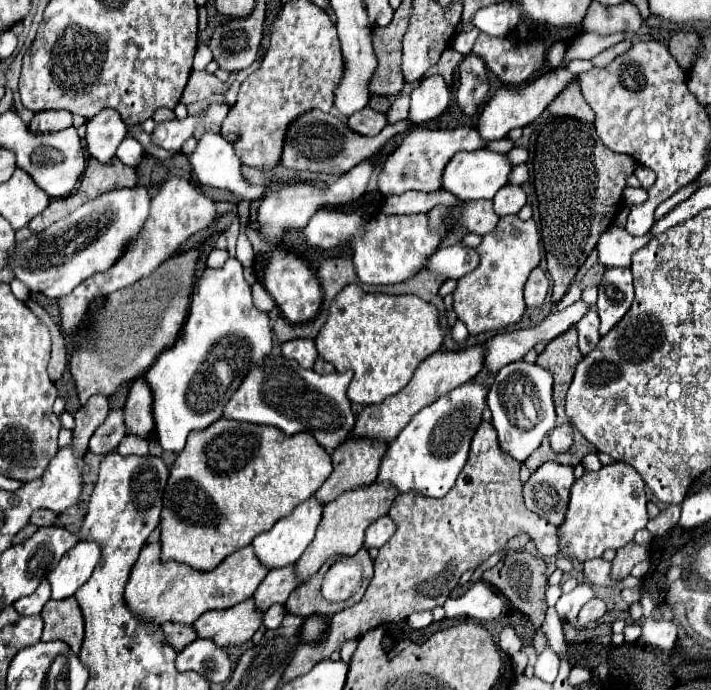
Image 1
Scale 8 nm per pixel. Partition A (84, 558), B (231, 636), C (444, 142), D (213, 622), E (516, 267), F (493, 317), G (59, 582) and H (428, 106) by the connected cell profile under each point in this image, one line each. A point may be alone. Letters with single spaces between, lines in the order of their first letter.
A G
B D
C
E F
H

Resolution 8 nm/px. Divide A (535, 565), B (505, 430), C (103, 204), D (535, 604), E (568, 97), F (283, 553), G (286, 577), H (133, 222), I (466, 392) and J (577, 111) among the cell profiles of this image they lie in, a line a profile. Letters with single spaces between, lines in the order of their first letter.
A D
B
C H
E J
F
G
I

